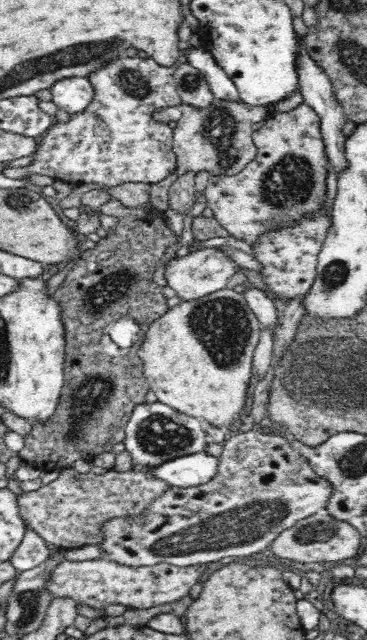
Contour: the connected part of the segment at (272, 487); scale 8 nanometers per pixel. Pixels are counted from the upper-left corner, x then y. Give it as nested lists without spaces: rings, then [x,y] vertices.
[[[251,430],[231,436],[223,446],[217,473],[208,483],[189,488],[168,486],[158,499],[152,499],[144,513],[104,520],[99,527],[101,540],[96,543],[100,558],[126,567],[153,567],[162,562],[177,567],[204,566],[224,557],[258,553],[287,527],[325,509],[330,497],[328,482],[314,474],[306,458],[292,450],[290,441],[283,439],[281,433],[268,436]]]

